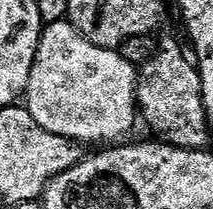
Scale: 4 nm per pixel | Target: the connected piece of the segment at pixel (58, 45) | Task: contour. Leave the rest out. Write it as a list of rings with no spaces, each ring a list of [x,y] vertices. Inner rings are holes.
[[[68,21],[59,23],[50,23],[41,32],[41,40],[39,41],[39,49],[35,53],[35,61],[31,65],[31,77],[27,88],[27,110],[29,118],[40,130],[47,132],[51,137],[57,135],[61,139],[74,139],[77,143],[101,143],[97,145],[117,145],[125,139],[133,131],[133,126],[139,123],[139,108],[137,105],[137,80],[139,71],[136,66],[129,64],[121,59],[120,50],[110,49],[107,47],[97,47],[91,41],[87,41]]]

